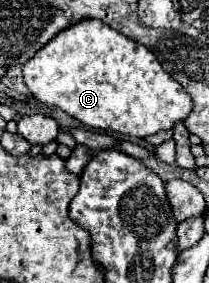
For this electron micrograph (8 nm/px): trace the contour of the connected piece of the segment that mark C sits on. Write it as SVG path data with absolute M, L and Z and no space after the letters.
M97 19L71 25L69 29L53 37L51 43L47 43L33 59L29 59L29 63L23 65L23 79L35 99L43 105L59 107L61 111L91 129L117 131L121 135L137 139L147 139L149 135L171 129L175 123L183 121L193 109L193 99L185 93L179 81L165 73L165 69L157 63L153 53L147 51L147 47L141 47L141 43L127 39L125 35L113 31L109 25Z

